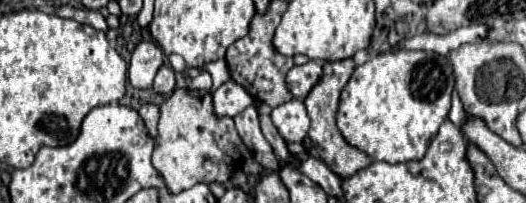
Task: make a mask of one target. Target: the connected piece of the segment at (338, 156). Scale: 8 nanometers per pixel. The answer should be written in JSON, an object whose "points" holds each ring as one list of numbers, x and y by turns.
{"points":[[346,58,346,60,340,60,340,62,328,62,328,64,324,64,324,74,322,74,320,82,312,88,312,92,310,92,310,94,306,96,306,100,304,100,304,104,306,104,306,108,308,108,310,122,312,122,312,124,310,124,310,130,308,130,308,138,312,140,312,148,314,148,314,152,318,154,318,158,320,158,338,178,342,178,342,180,348,180,350,176,354,176,354,172,358,172,358,170,366,168,366,164,370,164,370,158,368,158,362,150,350,146,350,144,342,138,342,134,340,134,340,130,338,130,338,126,336,126,336,110,338,110,340,94,342,94,342,88,348,84,352,72,354,72,354,62,352,62,352,58]]}

